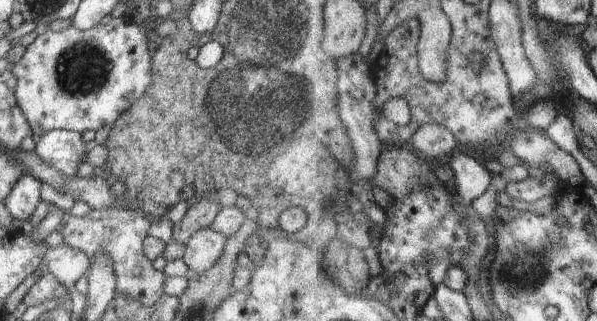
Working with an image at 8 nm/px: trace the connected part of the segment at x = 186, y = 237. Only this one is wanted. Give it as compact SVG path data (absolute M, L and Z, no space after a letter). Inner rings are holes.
M210 195L209 198L200 198L199 203L188 207L182 221L174 223L172 237L178 243L186 245L198 230L210 228L220 209L221 206L216 195Z

